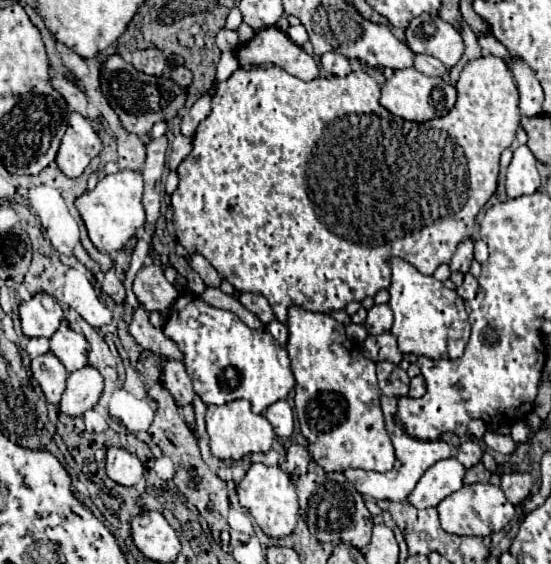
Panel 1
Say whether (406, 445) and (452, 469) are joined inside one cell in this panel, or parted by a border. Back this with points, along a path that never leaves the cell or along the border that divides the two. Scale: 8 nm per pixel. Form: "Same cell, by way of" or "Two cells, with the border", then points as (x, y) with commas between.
Two cells, with the border (407, 501), (408, 496), (420, 481), (422, 474), (430, 466), (433, 466), (440, 460), (456, 457)

